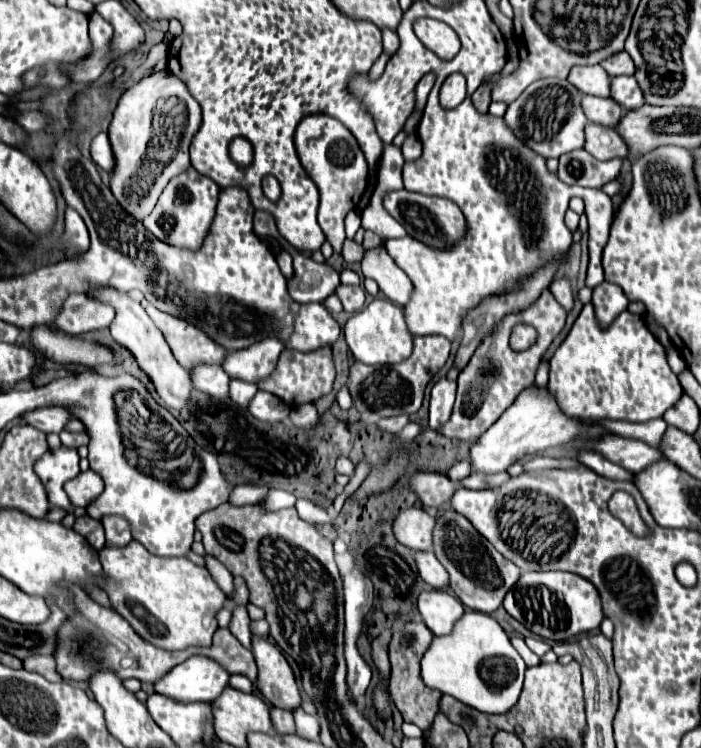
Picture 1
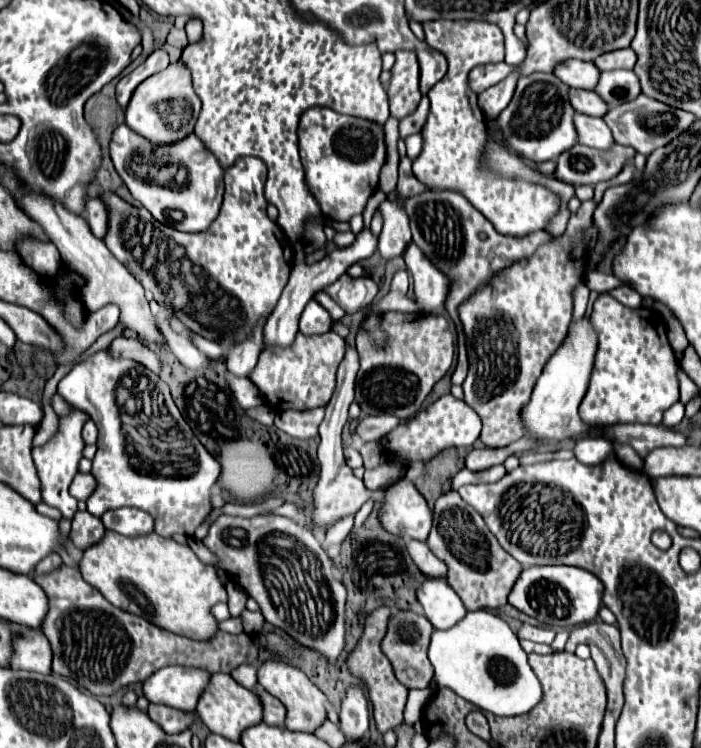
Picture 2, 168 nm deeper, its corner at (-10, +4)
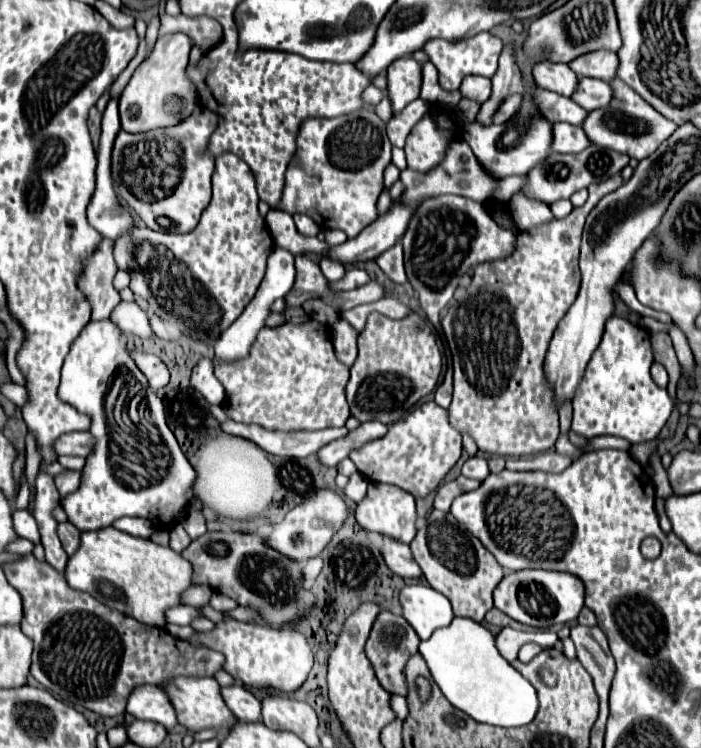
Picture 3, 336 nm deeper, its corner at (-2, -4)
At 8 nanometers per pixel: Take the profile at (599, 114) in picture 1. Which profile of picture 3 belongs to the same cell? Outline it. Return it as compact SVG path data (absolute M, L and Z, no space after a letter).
M536 88L532 92L532 102L536 104L542 118L554 122L568 122L568 124L582 124L586 118L586 110L574 104L572 98L560 96L556 92L548 92L542 88Z

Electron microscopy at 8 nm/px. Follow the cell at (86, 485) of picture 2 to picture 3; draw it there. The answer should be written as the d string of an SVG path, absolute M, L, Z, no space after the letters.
M64 470L62 474L54 476L54 482L56 482L56 488L58 488L60 496L64 498L66 494L78 490L80 478L82 478L82 472L76 472L76 470Z

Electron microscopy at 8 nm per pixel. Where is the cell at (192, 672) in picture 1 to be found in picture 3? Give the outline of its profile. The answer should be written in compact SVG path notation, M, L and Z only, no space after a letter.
M152 684L132 690L132 694L128 696L126 712L132 714L136 720L152 720L156 724L162 724L166 730L172 730L178 724L168 696L162 688Z

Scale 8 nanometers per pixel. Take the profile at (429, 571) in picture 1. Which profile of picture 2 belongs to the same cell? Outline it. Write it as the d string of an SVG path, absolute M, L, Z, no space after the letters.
M408 540L406 542L408 552L412 556L412 560L418 564L418 568L422 568L422 572L428 578L444 578L446 576L446 564L428 548L426 542L418 542L418 540Z

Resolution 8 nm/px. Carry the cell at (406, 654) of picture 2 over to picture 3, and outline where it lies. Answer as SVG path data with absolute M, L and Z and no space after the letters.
M388 610L380 612L378 618L374 620L372 632L366 640L366 656L372 662L376 676L382 684L384 690L388 690L390 694L400 694L404 696L406 692L406 684L404 684L404 666L408 662L410 656L414 656L418 652L418 634L414 632L414 628L410 628L410 624L406 624L406 620L402 616L396 616Z

